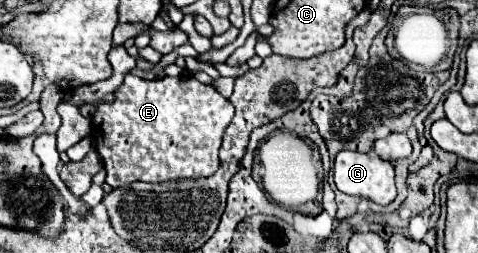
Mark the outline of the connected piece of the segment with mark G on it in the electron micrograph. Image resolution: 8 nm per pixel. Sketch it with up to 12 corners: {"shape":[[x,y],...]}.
{"shape":[[343,149],[335,185],[379,205],[395,199],[393,163]]}

